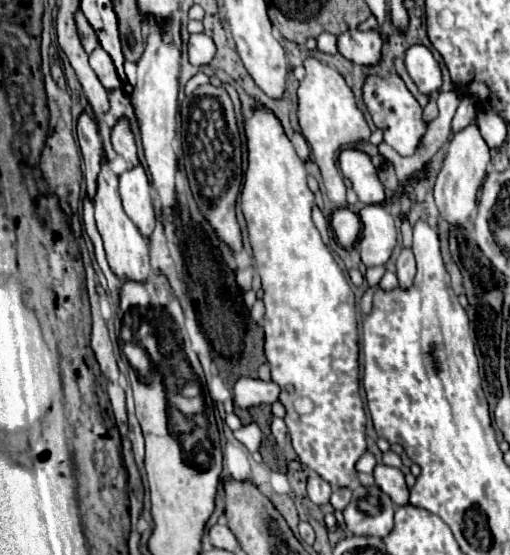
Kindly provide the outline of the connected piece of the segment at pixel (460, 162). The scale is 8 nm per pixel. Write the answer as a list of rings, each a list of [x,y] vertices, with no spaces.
[[[470,125],[464,131],[454,135],[454,139],[450,141],[448,155],[444,159],[444,165],[442,165],[442,169],[436,177],[436,185],[434,185],[436,205],[440,209],[440,215],[450,225],[458,225],[462,229],[472,227],[474,215],[476,215],[476,193],[482,187],[488,163],[490,163],[490,149],[488,149],[486,141],[482,139],[476,125]]]

